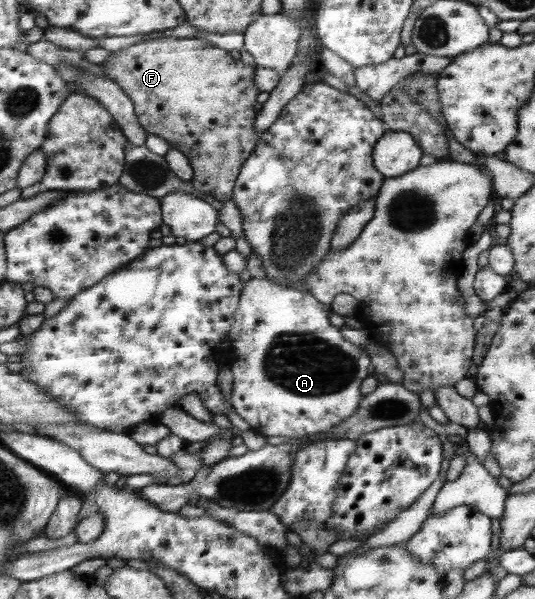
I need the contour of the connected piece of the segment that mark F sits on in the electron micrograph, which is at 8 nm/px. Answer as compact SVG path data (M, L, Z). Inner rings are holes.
M161 37L113 51L96 69L102 69L104 76L129 97L137 123L145 132L165 140L171 149L187 158L193 172L190 183L194 190L223 204L232 200L237 176L259 143L253 110L255 96L259 93L255 67L235 61L227 51L203 39Z

